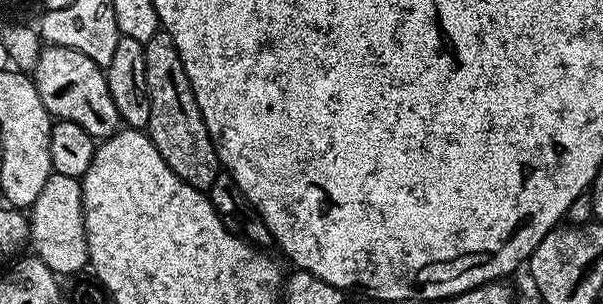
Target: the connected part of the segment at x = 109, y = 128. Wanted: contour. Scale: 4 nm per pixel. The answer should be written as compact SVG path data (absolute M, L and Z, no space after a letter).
M46 45L38 50L34 59L32 80L51 118L76 123L96 139L118 132L120 118L116 103L112 103L112 91L108 91L103 66L88 59L88 55L72 47Z

